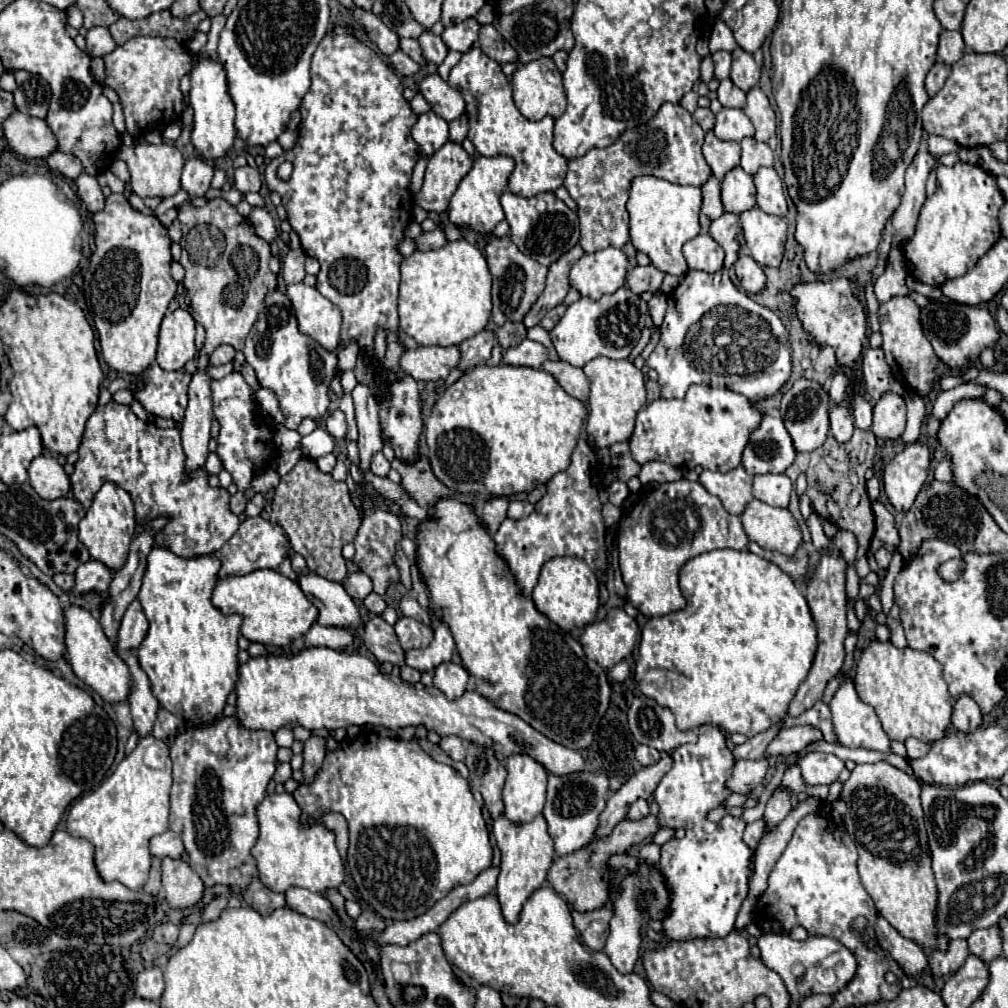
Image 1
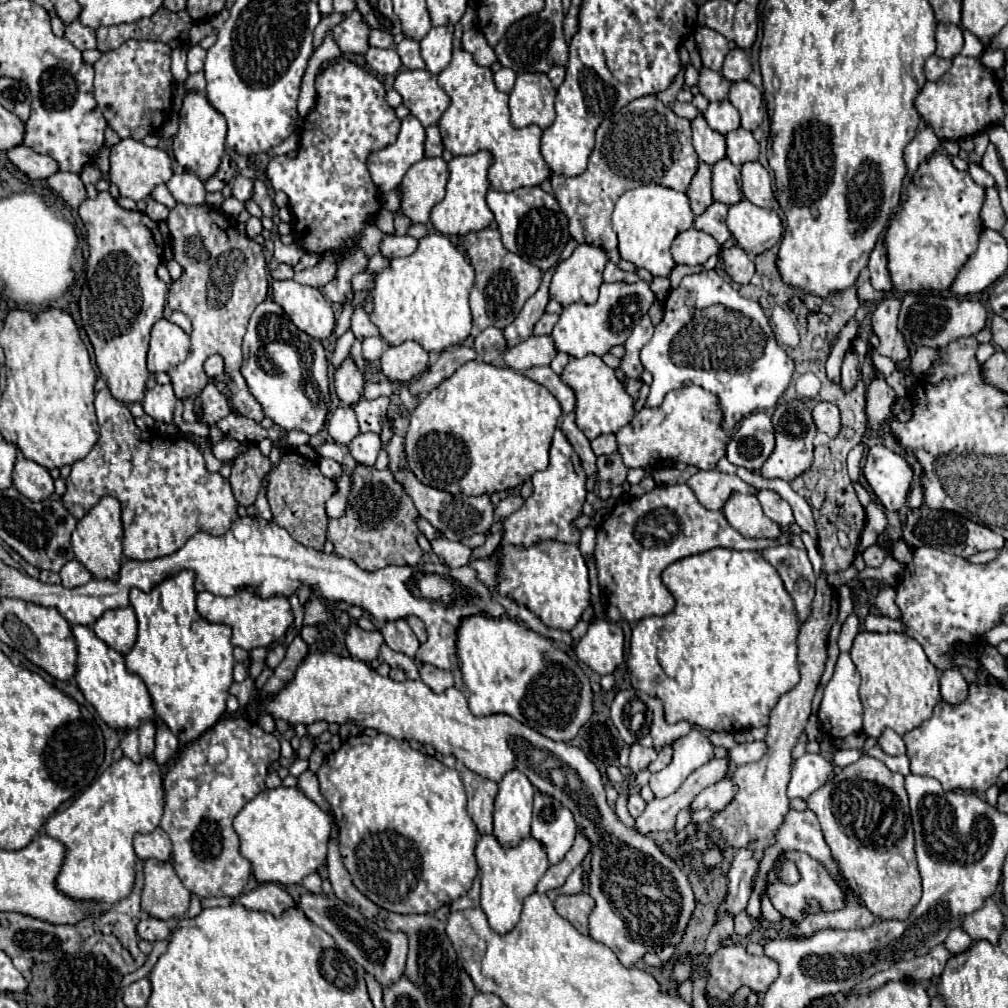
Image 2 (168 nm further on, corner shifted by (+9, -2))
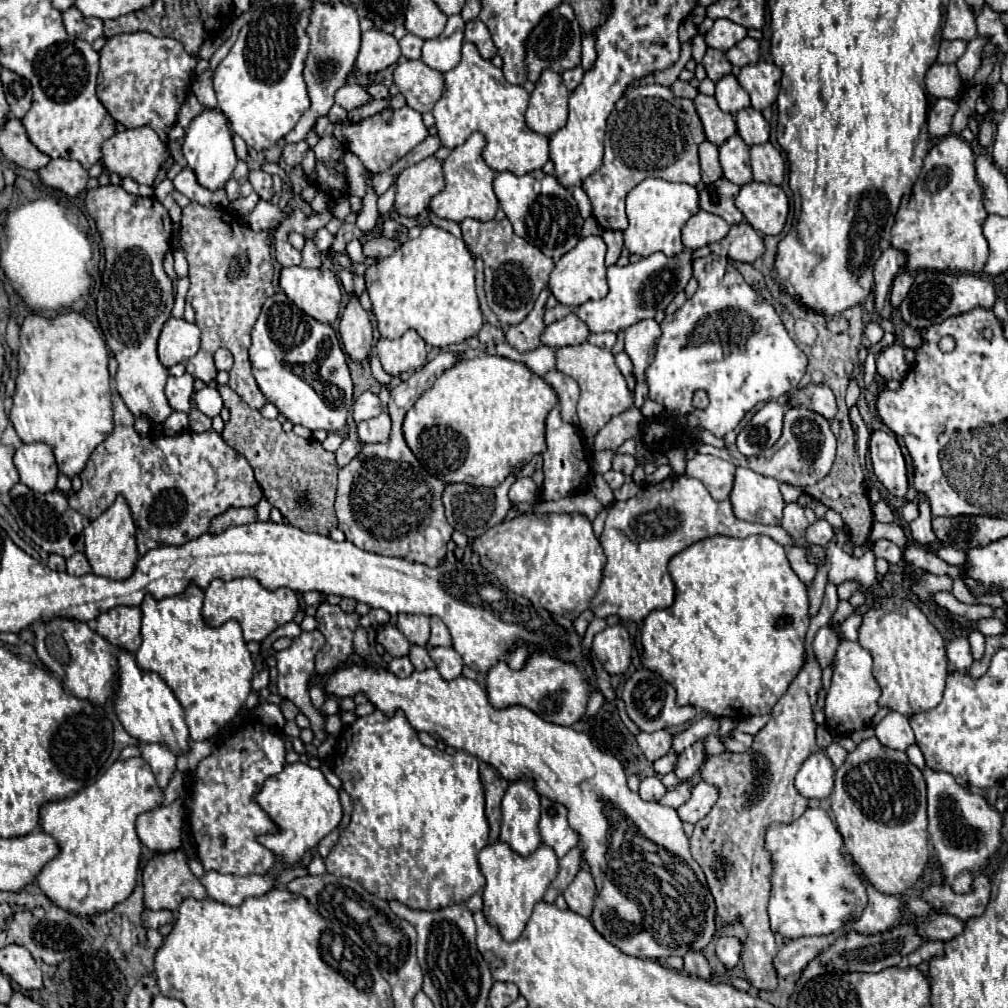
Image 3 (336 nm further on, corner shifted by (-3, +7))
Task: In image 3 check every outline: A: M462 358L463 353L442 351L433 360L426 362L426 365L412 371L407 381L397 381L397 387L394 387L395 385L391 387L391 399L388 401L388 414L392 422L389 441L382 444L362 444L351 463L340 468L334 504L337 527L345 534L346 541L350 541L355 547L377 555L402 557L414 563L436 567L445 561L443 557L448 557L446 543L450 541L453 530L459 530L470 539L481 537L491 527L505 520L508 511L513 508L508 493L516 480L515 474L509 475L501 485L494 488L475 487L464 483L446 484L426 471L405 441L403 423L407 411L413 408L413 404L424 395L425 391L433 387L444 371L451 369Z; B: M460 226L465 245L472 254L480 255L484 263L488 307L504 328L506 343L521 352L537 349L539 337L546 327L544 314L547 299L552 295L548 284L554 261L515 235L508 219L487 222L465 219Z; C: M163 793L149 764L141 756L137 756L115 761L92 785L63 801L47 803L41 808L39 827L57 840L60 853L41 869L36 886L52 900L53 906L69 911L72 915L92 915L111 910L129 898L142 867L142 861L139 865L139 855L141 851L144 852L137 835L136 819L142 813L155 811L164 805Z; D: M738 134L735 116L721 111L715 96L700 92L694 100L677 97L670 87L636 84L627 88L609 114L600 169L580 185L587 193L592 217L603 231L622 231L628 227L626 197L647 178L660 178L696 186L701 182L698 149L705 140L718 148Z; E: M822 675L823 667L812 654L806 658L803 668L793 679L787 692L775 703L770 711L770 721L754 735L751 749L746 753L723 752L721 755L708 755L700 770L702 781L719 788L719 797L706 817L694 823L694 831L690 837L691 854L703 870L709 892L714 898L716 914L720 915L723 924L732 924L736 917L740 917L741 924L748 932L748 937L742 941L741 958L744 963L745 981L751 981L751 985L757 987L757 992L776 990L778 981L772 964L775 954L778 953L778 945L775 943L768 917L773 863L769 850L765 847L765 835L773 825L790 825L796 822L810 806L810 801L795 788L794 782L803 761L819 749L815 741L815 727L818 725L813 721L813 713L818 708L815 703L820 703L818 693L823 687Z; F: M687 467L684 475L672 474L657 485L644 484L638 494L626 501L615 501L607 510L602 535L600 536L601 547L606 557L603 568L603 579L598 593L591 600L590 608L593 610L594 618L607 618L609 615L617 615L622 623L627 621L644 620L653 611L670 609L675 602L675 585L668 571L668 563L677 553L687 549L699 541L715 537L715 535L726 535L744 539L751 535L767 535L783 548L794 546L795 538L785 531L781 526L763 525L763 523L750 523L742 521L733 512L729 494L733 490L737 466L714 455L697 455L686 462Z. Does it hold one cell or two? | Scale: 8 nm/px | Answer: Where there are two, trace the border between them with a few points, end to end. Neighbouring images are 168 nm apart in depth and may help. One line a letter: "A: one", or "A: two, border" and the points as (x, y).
A: two, border (445, 483), (440, 499), (444, 517), (454, 529)
B: two, border (547, 286), (540, 291), (531, 310), (519, 322), (503, 327)
C: one
D: two, border (694, 100), (695, 110), (701, 121), (706, 139)
E: one
F: two, border (684, 475), (696, 478), (716, 500), (722, 501), (725, 498), (727, 499)

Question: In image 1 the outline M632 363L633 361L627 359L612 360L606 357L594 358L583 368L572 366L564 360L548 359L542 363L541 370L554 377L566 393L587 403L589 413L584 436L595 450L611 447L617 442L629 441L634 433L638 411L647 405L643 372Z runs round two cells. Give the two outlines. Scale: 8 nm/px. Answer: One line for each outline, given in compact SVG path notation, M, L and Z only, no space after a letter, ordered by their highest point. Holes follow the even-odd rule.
M598 357L583 366L584 374L590 379L590 394L587 400L589 413L584 436L595 450L629 441L634 433L638 411L647 405L643 372L632 363L633 361L627 359Z
M546 360L542 363L541 370L555 378L558 385L566 393L577 400L587 403L590 394L590 379L584 374L584 369L572 366L564 360Z

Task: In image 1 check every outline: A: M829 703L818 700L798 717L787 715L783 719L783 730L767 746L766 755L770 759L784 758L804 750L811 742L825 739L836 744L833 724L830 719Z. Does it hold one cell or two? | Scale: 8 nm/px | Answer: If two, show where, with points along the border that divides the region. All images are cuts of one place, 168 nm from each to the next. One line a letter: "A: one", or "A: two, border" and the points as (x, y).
A: two, border (783, 727), (801, 724), (815, 725), (821, 731), (823, 738)

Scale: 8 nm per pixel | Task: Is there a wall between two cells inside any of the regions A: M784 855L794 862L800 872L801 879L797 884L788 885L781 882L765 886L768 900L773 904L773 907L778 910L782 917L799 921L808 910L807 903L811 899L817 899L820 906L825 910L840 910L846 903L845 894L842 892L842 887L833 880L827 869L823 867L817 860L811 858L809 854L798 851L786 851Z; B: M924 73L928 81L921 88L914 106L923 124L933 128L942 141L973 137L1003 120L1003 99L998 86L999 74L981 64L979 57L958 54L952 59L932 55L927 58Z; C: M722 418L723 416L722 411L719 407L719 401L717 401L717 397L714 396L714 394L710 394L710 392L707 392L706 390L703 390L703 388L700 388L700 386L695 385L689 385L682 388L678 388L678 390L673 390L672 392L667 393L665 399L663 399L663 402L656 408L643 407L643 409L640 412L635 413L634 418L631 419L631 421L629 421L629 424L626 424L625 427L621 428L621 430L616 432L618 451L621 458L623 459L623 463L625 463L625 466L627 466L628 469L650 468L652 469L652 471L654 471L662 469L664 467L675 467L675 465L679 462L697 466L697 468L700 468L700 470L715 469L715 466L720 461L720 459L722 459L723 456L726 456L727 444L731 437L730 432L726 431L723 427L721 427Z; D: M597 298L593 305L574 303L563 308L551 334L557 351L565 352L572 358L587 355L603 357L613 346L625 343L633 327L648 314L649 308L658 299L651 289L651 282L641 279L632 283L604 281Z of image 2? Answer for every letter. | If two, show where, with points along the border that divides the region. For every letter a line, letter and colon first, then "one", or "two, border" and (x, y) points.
A: one
B: two, border (952, 59), (949, 67), (937, 79), (928, 81)
C: one
D: one

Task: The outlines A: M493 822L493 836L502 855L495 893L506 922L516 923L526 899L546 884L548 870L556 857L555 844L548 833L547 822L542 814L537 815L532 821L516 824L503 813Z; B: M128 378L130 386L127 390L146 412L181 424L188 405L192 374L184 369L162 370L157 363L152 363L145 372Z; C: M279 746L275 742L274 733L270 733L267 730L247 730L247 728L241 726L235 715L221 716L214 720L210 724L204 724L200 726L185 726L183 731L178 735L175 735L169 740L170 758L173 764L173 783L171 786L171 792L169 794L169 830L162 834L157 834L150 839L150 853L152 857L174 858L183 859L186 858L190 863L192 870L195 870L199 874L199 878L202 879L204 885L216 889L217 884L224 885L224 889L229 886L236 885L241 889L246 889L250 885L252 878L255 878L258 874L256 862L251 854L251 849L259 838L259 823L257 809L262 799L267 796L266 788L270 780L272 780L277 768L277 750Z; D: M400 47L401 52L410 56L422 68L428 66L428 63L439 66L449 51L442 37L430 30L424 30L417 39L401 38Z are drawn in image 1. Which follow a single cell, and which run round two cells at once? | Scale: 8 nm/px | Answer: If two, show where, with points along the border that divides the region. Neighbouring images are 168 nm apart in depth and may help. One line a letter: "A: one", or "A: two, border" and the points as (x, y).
A: one
B: one
C: two, border (169, 829), (181, 839), (185, 857)
D: two, border (417, 39), (422, 55), (429, 62)

